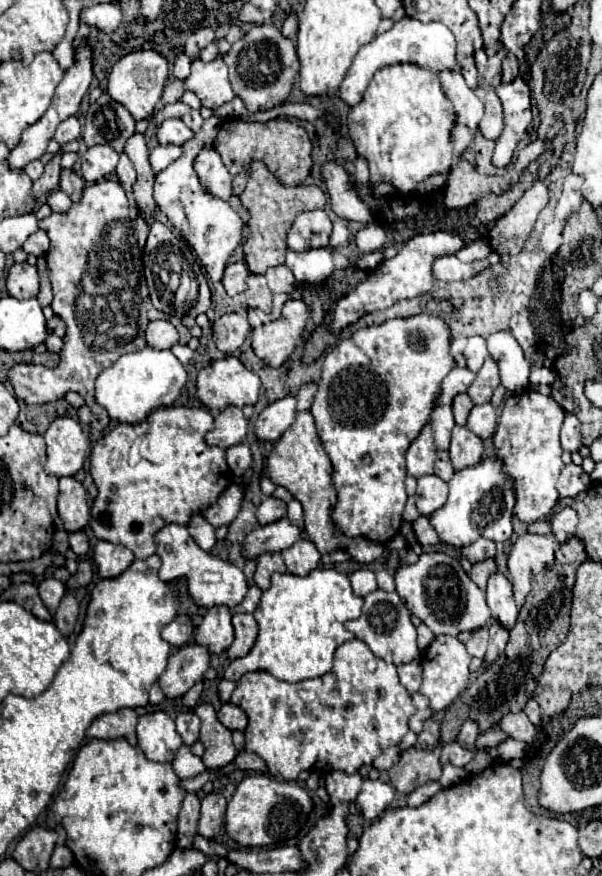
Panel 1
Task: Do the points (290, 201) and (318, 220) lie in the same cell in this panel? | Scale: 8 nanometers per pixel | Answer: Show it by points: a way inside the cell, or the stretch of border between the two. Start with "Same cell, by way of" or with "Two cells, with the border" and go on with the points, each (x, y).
Two cells, with the border (289, 250), (286, 239), (288, 229), (292, 226), (296, 215), (304, 211), (326, 208)

